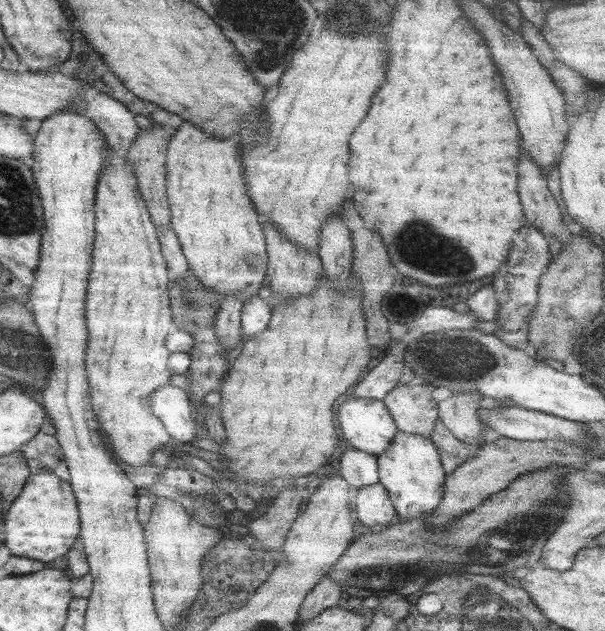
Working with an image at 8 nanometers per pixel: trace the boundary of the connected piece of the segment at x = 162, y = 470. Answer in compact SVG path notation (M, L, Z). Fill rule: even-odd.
M157 449L155 455L151 457L151 465L153 465L153 469L159 469L157 471L159 477L151 477L149 487L145 487L137 495L137 519L141 525L145 525L149 521L151 511L153 511L153 503L155 503L155 495L151 493L153 485L185 487L187 493L209 491L203 475L199 475L197 471L183 471L183 469L173 467L173 457L169 455L169 449Z

